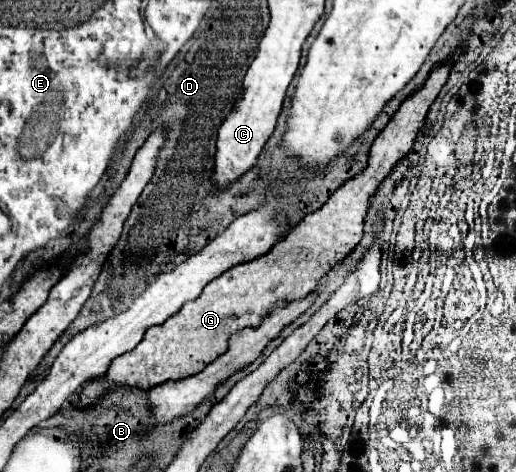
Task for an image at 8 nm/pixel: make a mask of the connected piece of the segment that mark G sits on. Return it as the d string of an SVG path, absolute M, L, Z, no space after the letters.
M445 61L441 67L429 73L425 87L401 103L399 111L373 141L369 165L363 173L341 185L319 211L305 215L303 221L295 225L287 237L275 243L267 255L227 269L217 279L213 279L195 301L185 303L177 315L169 317L163 325L151 327L133 351L113 359L113 365L105 377L83 385L81 403L89 405L97 401L97 395L105 393L105 389L111 385L151 389L171 379L191 377L221 357L229 349L229 339L235 333L243 331L245 327L259 327L263 319L277 309L279 301L297 301L309 295L317 287L317 281L359 243L369 197L375 193L393 165L413 147L429 105L447 81L449 69L451 61Z

